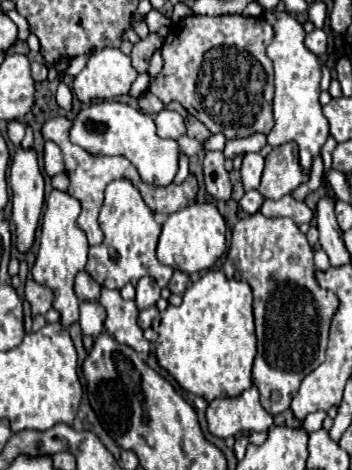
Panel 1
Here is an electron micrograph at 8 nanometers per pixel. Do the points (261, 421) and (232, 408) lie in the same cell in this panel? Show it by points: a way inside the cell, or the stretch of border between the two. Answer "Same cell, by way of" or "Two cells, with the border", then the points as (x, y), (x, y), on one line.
Same cell, by way of (245, 418), (237, 409)

